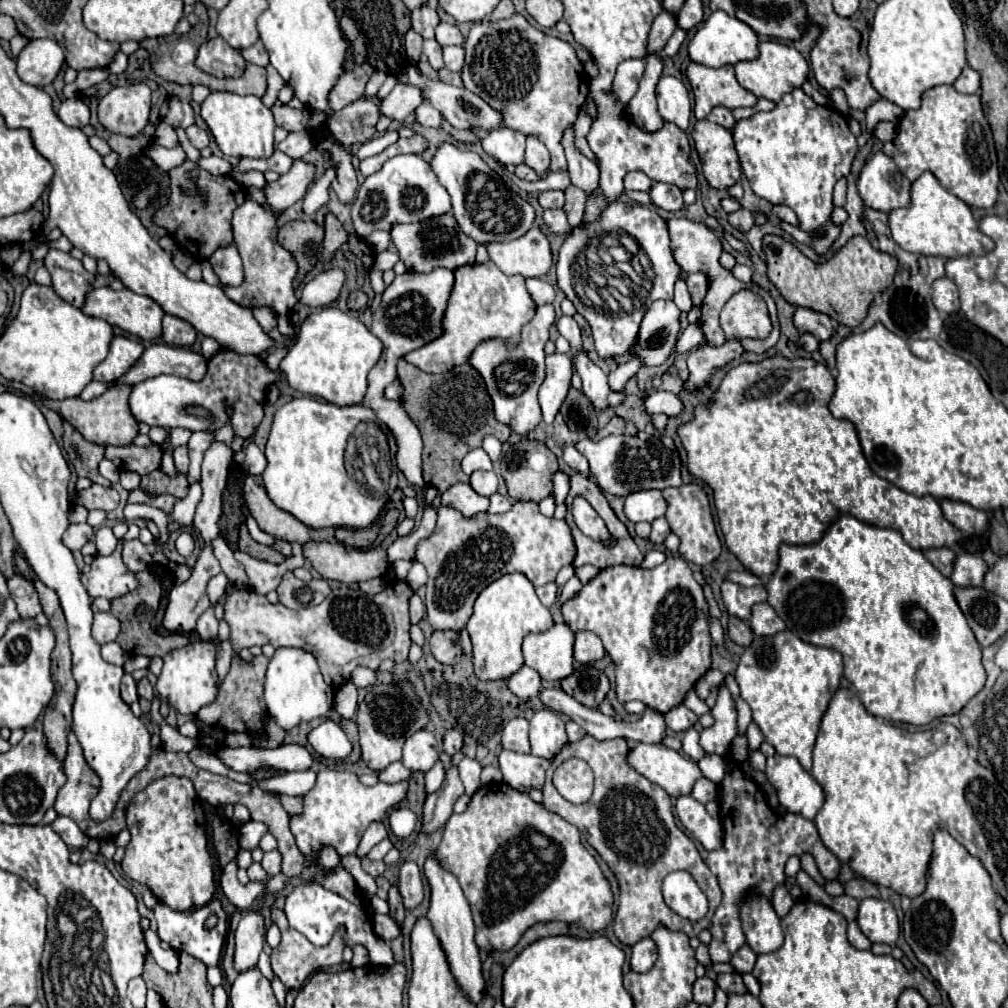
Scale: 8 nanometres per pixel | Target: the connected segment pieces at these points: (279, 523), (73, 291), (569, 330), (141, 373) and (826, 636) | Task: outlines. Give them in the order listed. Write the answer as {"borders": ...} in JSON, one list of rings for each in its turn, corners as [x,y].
{"borders":[[[[247,476],[245,486],[243,486],[243,498],[247,502],[247,508],[251,512],[251,516],[257,520],[259,528],[279,540],[287,540],[287,542],[311,542],[311,540],[325,540],[325,542],[335,542],[335,530],[333,528],[309,528],[303,522],[299,522],[295,516],[291,516],[289,512],[277,508],[261,482],[261,476]]],[[[55,248],[47,252],[43,264],[51,274],[53,290],[69,304],[81,308],[87,292],[93,288],[95,274],[89,274],[81,260],[75,260],[71,254]]],[[[561,316],[557,320],[557,330],[571,344],[571,358],[573,358],[573,364],[575,364],[575,358],[581,350],[581,330],[579,330],[577,322],[571,316]]],[[[153,344],[129,368],[129,372],[123,376],[123,382],[133,386],[159,374],[173,374],[179,378],[199,382],[203,380],[205,372],[207,360],[201,354],[195,354],[187,348],[175,348],[169,344]]],[[[849,514],[837,516],[821,540],[809,546],[781,544],[779,566],[765,588],[767,602],[791,632],[803,642],[841,652],[845,678],[855,686],[871,716],[923,726],[935,718],[961,712],[985,684],[981,648],[957,606],[953,582],[921,550],[905,544],[897,530],[871,526]]]]}

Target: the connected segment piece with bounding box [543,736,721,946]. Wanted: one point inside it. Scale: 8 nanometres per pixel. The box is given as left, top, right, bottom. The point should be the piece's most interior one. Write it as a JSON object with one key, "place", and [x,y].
{"place":[629,821]}

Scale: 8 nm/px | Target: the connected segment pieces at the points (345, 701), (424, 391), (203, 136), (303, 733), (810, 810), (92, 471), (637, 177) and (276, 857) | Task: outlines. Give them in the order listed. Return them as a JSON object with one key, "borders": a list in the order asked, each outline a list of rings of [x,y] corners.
{"borders":[[[[341,688],[341,690],[337,690],[337,694],[335,694],[335,710],[341,714],[341,716],[345,716],[345,718],[351,718],[353,716],[353,712],[355,712],[355,692],[353,692],[353,688]]],[[[401,358],[397,376],[405,386],[401,404],[421,430],[425,442],[423,480],[427,486],[445,492],[455,482],[469,482],[469,476],[461,470],[461,460],[467,452],[481,446],[483,436],[493,434],[501,442],[507,442],[511,430],[505,424],[497,422],[493,414],[493,402],[485,390],[485,382],[471,364],[455,366],[445,374],[425,374]]],[[[193,124],[193,126],[189,126],[187,130],[187,138],[189,138],[189,142],[197,148],[197,150],[201,150],[201,148],[205,148],[207,146],[207,142],[209,142],[209,136],[207,136],[207,132],[205,130],[201,130],[197,124]]],[[[303,724],[303,726],[293,728],[291,732],[287,732],[287,736],[285,736],[285,744],[291,744],[291,742],[295,742],[295,744],[303,744],[303,746],[307,746],[309,752],[311,752],[311,746],[307,744],[309,728],[313,728],[313,726],[311,726],[311,724]]],[[[769,756],[765,776],[777,790],[779,802],[787,812],[813,820],[825,802],[823,788],[803,770],[795,756]]],[[[65,422],[65,434],[63,434],[63,442],[65,442],[65,450],[77,470],[77,476],[87,476],[91,480],[99,478],[97,472],[97,464],[103,460],[103,452],[105,446],[87,442],[71,424]]],[[[629,172],[623,178],[623,182],[625,182],[625,190],[643,190],[643,192],[647,192],[653,184],[643,172]]],[[[279,850],[265,852],[261,866],[265,868],[265,872],[267,872],[269,876],[273,876],[273,874],[279,874],[279,872],[281,872],[281,854],[279,854]]]]}

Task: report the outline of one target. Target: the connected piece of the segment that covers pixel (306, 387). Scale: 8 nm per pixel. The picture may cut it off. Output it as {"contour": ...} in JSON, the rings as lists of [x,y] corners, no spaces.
{"contour":[[[323,308],[305,318],[295,346],[281,360],[279,370],[291,388],[327,400],[337,406],[359,404],[367,392],[367,372],[381,356],[381,340],[365,324],[339,308]]]}

